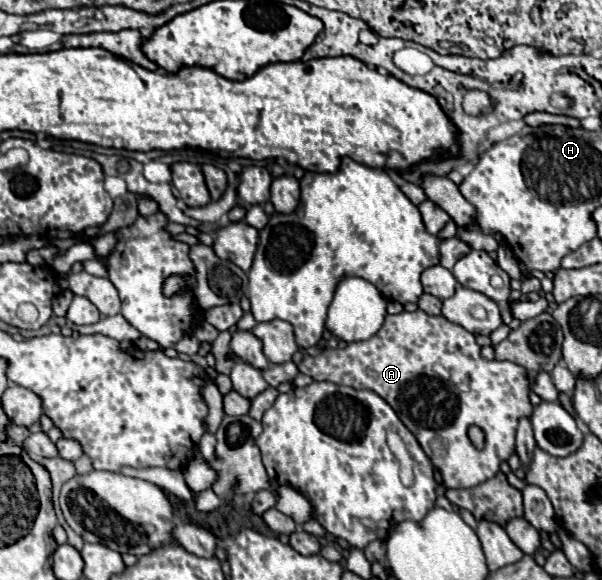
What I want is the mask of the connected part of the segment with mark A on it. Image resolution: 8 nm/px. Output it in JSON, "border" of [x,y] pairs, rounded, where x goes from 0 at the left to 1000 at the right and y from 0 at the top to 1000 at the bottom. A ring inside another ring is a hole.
{"border":[[[701,534],[641,545],[638,562],[625,579],[605,590],[585,590],[575,600],[542,600],[528,614],[508,614],[495,634],[528,659],[555,659],[591,672],[608,669],[645,690],[671,734],[691,752],[701,776],[714,786],[718,800],[734,814],[741,841],[784,841],[817,824],[831,810],[831,797],[841,797],[857,779],[854,745],[864,721],[884,721],[887,707],[877,690],[880,662],[870,634],[850,624],[804,621],[787,576],[734,545],[711,545]],[[781,734],[794,734],[804,745],[801,776],[787,772],[777,752]]]}

